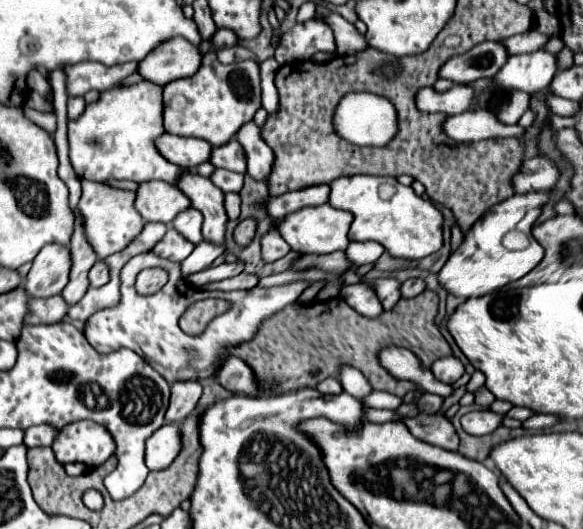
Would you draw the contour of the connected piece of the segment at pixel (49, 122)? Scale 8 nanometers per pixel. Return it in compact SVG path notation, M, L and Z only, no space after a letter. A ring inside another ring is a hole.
M24 108L24 114L38 126L46 128L46 132L54 132L56 130L56 114L54 112L38 112L32 108Z

